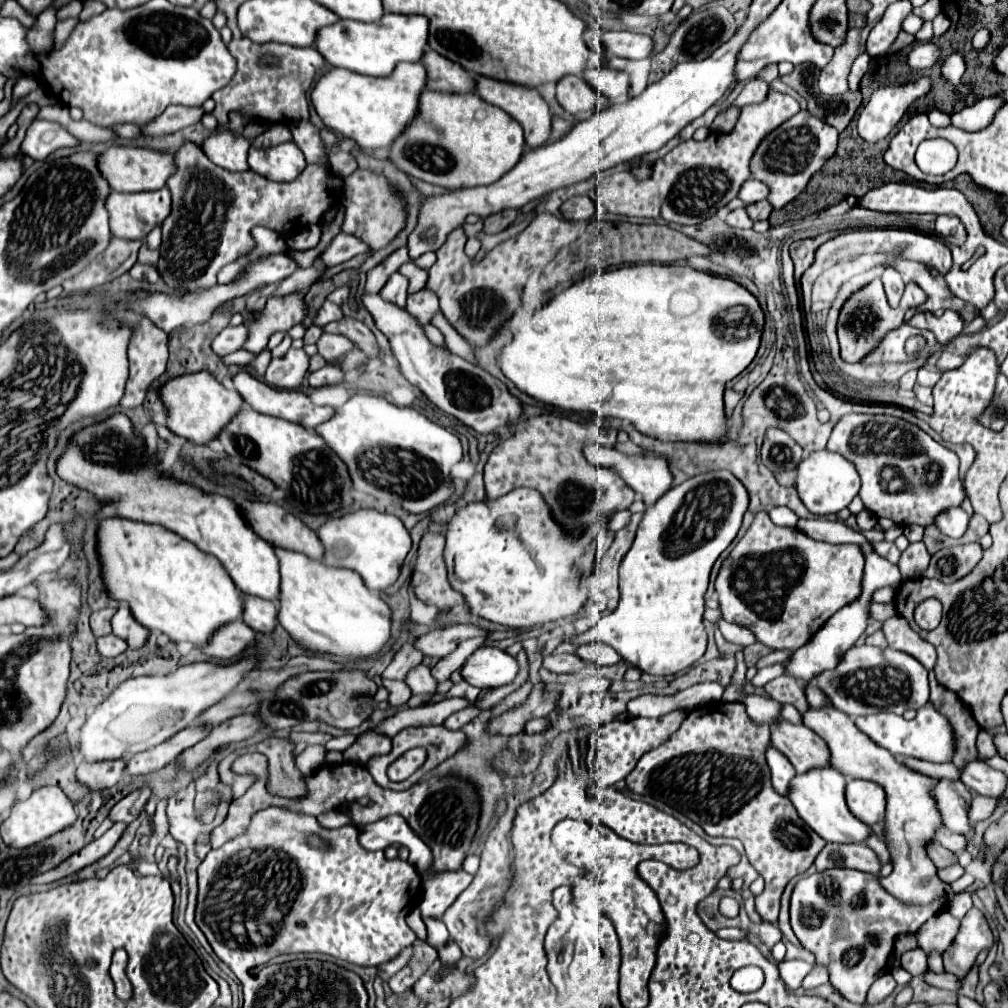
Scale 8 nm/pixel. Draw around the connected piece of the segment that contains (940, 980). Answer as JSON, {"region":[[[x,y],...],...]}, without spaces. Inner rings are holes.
{"region":[[[926,969],[924,981],[930,987],[938,987],[938,989],[948,989],[948,991],[958,991],[960,989],[960,981],[950,973],[934,973],[934,971]]]}

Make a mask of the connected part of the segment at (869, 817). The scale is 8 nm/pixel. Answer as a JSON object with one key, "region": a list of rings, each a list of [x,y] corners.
{"region":[[[848,781],[846,783],[848,809],[860,817],[866,825],[880,823],[886,811],[886,793],[872,781]]]}

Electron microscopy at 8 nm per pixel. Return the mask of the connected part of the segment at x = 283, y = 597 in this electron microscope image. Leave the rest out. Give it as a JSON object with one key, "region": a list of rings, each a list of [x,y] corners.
{"region":[[[274,549],[280,561],[278,623],[314,653],[332,653],[344,659],[376,657],[390,641],[390,609],[370,591],[352,569],[332,569],[302,553]]]}

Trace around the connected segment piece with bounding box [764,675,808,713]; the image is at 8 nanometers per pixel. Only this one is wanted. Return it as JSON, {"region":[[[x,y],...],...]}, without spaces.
{"region":[[[780,675],[780,677],[772,679],[770,683],[766,683],[764,689],[766,689],[766,695],[768,697],[772,697],[778,703],[790,703],[800,713],[804,713],[808,709],[808,703],[806,703],[806,695],[804,695],[802,685],[796,679],[788,677],[788,675]]]}

